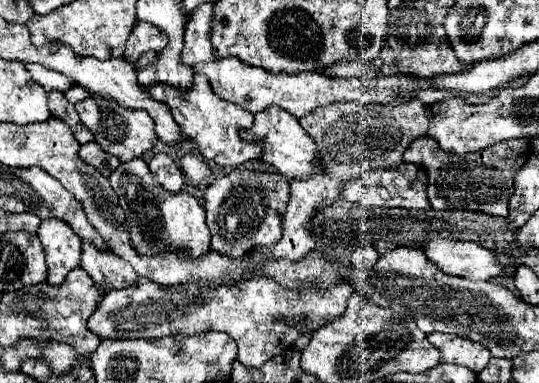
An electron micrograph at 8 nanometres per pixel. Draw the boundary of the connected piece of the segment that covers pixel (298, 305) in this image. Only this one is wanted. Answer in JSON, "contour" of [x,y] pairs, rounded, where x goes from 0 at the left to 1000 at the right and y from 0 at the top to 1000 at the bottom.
{"contour":[[[258,723],[254,749],[199,765],[191,775],[191,796],[180,802],[180,812],[165,828],[161,859],[176,869],[184,885],[202,885],[202,880],[210,885],[299,885],[314,875],[365,875],[365,869],[384,869],[384,864],[410,864],[410,869],[429,875],[440,890],[443,943],[455,958],[484,958],[488,948],[503,943],[510,927],[521,927],[529,911],[536,911],[558,875],[558,864],[536,859],[536,849],[529,849],[521,833],[562,828],[562,843],[573,849],[573,864],[584,864],[607,838],[633,828],[655,765],[659,760],[644,734],[633,734],[633,744],[618,744],[618,755],[581,755],[581,765],[573,765],[573,755],[521,755],[521,744],[514,744],[514,734],[499,734],[499,723],[469,723],[466,734],[440,739],[436,749],[399,755],[395,765],[388,765],[388,781],[380,786],[380,796],[365,802],[358,791],[347,791],[351,781],[343,765],[314,760],[310,749],[288,744],[284,734]]]}

